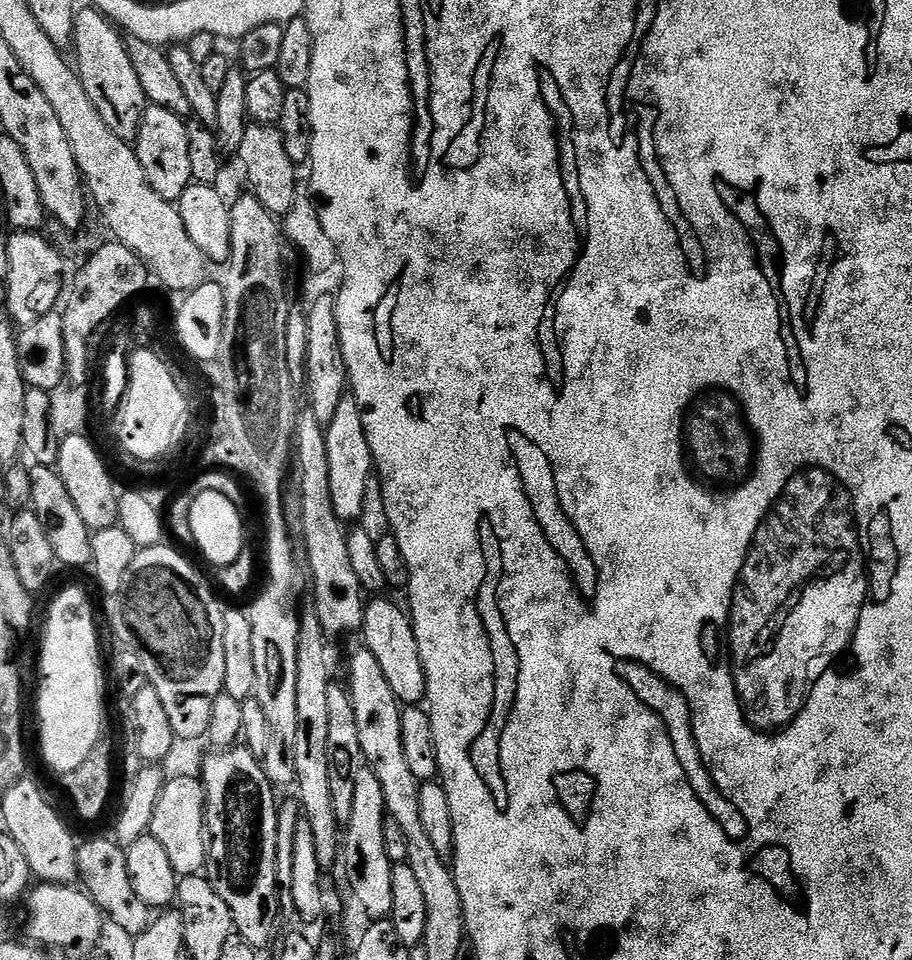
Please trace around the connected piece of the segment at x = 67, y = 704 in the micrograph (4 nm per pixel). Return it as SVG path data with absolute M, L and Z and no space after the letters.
M68 588L65 592L60 592L56 596L56 601L52 604L52 609L48 612L48 621L44 624L44 641L40 644L40 689L36 692L36 716L40 719L40 752L44 755L44 760L53 768L57 774L73 772L86 762L86 754L94 750L98 738L105 731L104 728L104 676L106 680L106 668L100 665L100 636L96 633L96 616L92 613L92 604L88 601L88 596L80 588Z

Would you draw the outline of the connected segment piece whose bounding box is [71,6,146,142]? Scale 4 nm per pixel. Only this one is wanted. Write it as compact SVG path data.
M91 6L81 7L76 14L71 47L76 48L76 73L80 75L86 94L90 94L90 102L94 102L94 110L102 114L102 122L106 122L106 126L110 126L110 130L114 130L118 138L135 141L146 99L142 85L138 82L137 71L130 62L121 29L98 9Z

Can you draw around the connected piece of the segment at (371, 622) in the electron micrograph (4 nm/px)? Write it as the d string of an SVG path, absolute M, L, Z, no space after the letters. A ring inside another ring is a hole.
M372 598L365 603L362 643L370 650L370 654L374 654L390 690L394 690L394 698L404 706L423 705L428 695L428 683L418 650L418 638L414 634L412 617L394 601L384 599L388 598Z

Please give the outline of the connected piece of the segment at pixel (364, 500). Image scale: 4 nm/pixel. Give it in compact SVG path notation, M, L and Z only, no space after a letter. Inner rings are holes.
M345 394L342 402L338 402L338 410L335 412L330 426L325 428L324 437L326 438L326 459L330 462L330 502L334 502L334 514L338 514L338 518L342 522L356 520L363 514L364 507L368 504L368 483L371 480L373 483L374 465L366 426L362 426L362 410L351 394Z

